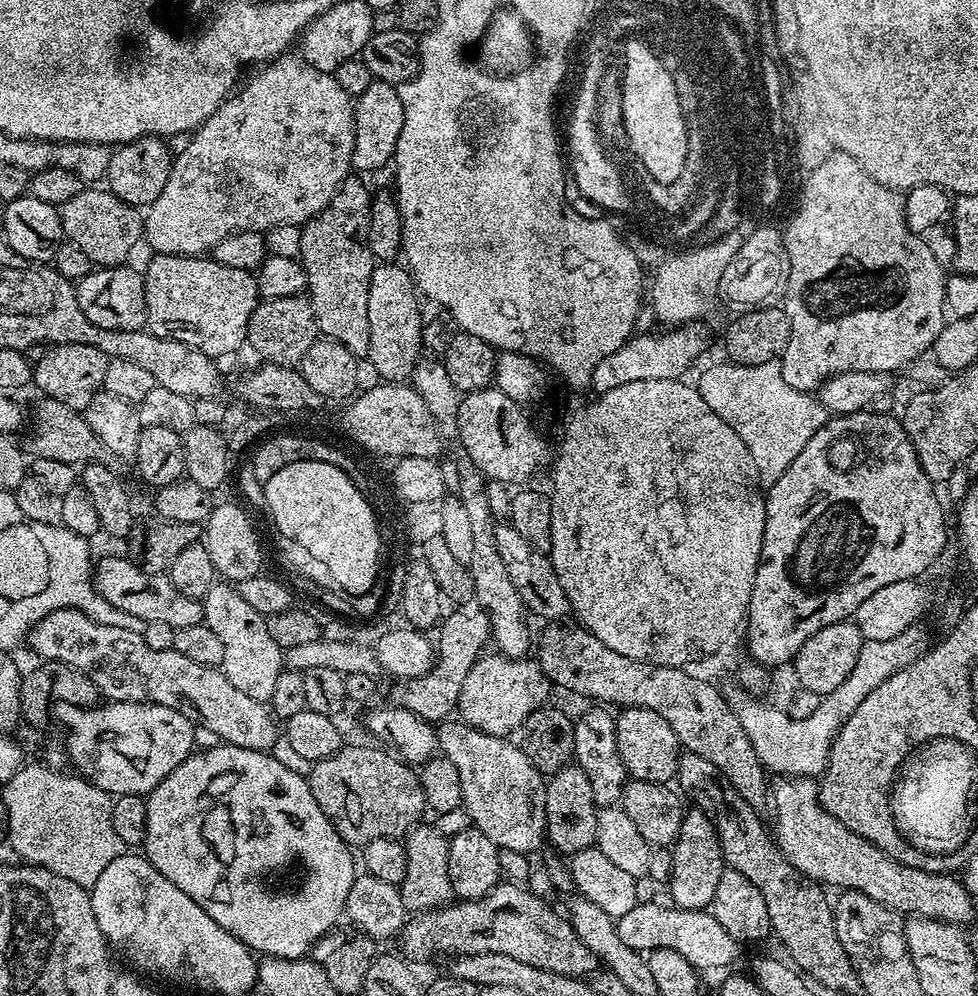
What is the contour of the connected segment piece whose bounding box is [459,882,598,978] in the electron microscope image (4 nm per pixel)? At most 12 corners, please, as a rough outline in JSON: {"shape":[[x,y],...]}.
{"shape":[[501,882],[460,900],[496,954],[591,977],[595,954],[527,887]]}

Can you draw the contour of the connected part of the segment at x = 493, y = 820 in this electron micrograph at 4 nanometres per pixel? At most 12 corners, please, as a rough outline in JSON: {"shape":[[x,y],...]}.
{"shape":[[436,727],[462,806],[499,849],[546,838],[543,773],[519,745]]}

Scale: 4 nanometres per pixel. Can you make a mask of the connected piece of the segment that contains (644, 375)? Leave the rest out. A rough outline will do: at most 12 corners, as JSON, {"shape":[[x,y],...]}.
{"shape":[[700,322],[633,334],[592,371],[593,393],[678,380],[708,348]]}

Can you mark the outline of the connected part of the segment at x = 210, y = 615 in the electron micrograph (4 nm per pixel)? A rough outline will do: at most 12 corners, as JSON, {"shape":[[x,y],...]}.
{"shape":[[228,582],[202,600],[222,642],[220,668],[271,701],[286,671],[268,620]]}

